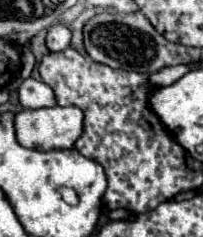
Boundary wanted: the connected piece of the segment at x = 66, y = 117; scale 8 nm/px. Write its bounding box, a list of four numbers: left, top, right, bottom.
[16,107,84,149]

